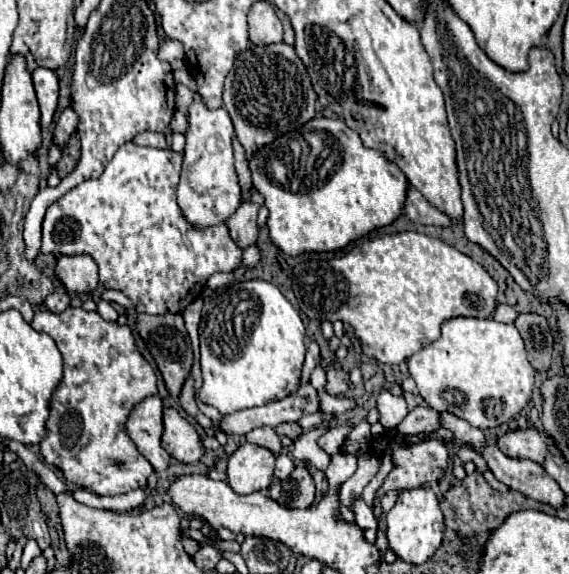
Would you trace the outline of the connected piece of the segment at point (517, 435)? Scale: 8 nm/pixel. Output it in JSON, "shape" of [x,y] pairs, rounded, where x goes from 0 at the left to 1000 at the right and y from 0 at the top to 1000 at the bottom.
{"shape":[[[905,749],[884,760],[873,760],[873,777],[895,798],[930,798],[944,808],[954,808],[965,794],[965,780],[958,777],[958,763],[940,749]]]}

